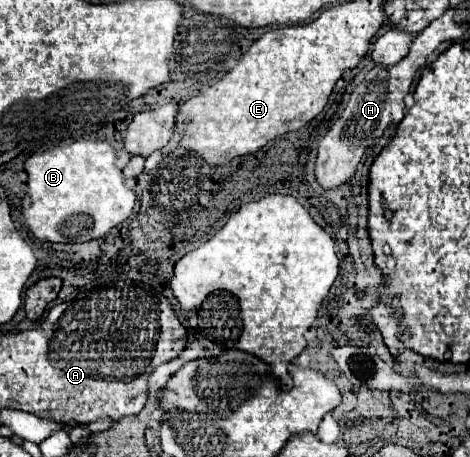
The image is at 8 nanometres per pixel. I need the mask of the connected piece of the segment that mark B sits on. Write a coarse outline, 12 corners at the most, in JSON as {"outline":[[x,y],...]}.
{"outline":[[82,139],[32,154],[24,224],[90,242],[136,204],[114,148]]}

